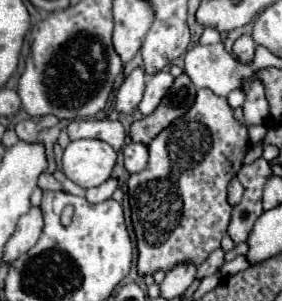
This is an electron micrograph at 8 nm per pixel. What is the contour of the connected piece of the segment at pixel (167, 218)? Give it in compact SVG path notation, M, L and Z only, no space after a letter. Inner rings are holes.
M203 88L197 92L195 104L189 112L171 126L167 126L149 146L149 164L145 172L131 174L129 188L129 206L131 222L137 236L137 270L139 276L155 274L157 270L169 272L177 264L191 262L195 266L203 264L207 256L219 248L221 238L227 234L231 206L227 204L227 184L243 166L245 152L249 150L249 136L243 122L233 118L233 108L227 104L227 98L213 94Z

